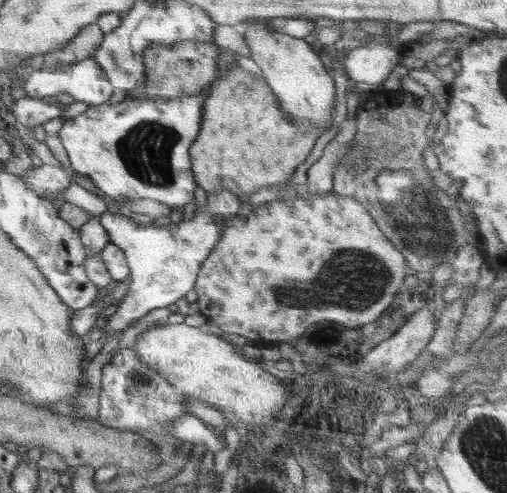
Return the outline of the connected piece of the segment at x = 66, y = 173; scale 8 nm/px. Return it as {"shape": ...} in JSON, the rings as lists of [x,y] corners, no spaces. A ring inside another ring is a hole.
{"shape":[[[43,164],[34,166],[28,170],[26,176],[20,176],[20,179],[30,185],[30,189],[40,195],[57,195],[70,186],[72,179],[76,181],[76,173],[71,167],[58,167]]]}

